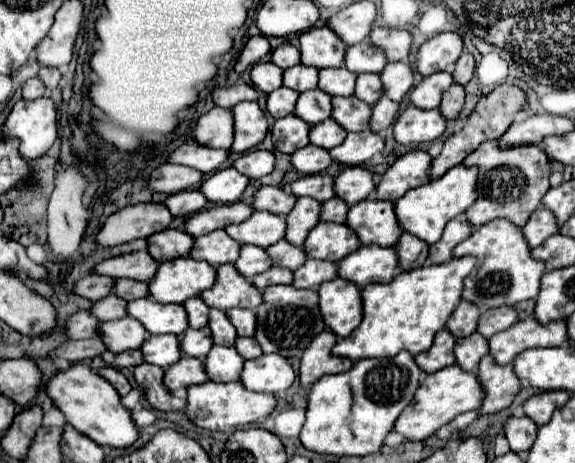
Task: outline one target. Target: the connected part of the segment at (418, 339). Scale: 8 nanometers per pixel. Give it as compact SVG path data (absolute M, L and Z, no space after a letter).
M464 256L464 258L452 258L446 264L428 264L422 266L418 270L412 272L400 272L394 276L392 282L388 284L368 284L362 288L362 322L360 326L344 340L338 340L332 348L334 356L340 358L350 358L352 362L364 360L364 358L392 358L396 356L400 350L408 350L412 356L426 352L432 346L434 334L438 330L444 328L446 320L450 318L450 314L454 312L454 308L460 302L460 294L462 294L462 282L464 278L472 272L476 260L472 256Z

